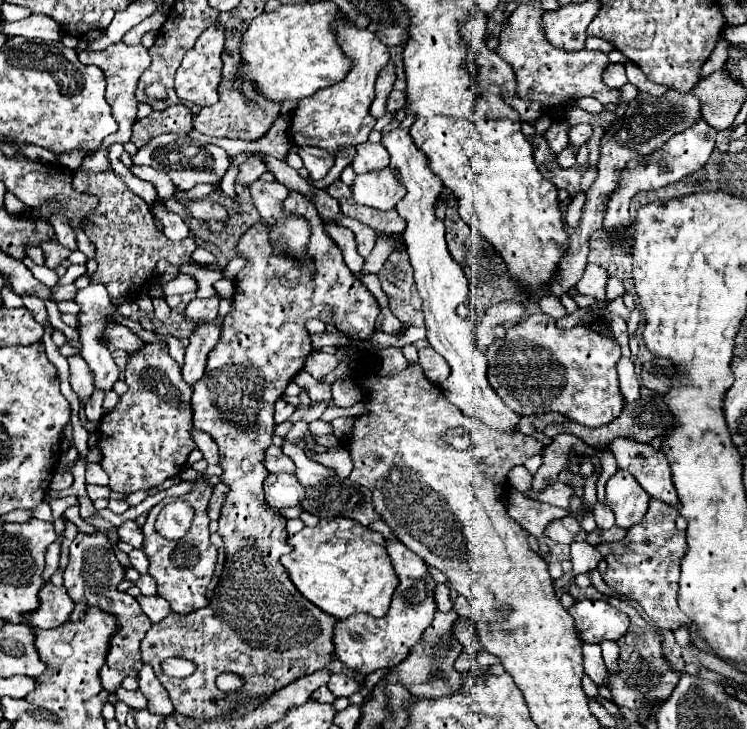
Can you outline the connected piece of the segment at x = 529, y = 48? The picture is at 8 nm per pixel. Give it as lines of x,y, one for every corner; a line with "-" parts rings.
520,3
500,31
500,45
496,53
504,61
510,61
518,81
516,93
522,99
540,101
546,109
546,115
552,119
556,119
556,109
560,109
570,97
594,97
598,101
603,101
604,106
609,103
618,104
620,89
608,89
602,81
602,73
608,65
608,55
590,49
566,51
554,47
544,37
542,15
542,9
532,7
528,3

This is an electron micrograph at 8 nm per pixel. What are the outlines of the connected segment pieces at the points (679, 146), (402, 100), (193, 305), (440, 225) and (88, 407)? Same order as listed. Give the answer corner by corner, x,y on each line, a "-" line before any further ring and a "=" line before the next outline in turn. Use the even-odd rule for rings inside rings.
698,119
692,127
672,135
664,147
652,151
650,155
644,157
634,157
630,159
630,163
626,165
626,169
620,175
618,181
618,189
612,193
612,197
608,199
608,209
606,209
606,217
604,217
604,231
612,231
612,229
626,229
630,225
630,217
628,217
628,201
640,193
640,191
650,191
650,189
660,189
666,187
674,181
680,181
682,177
698,171
710,157
714,143
716,143
716,129
712,125
708,125
704,119
=
392,91
388,97
388,103
386,103
388,113
398,113
404,105
406,105
406,95
402,91
=
214,295
214,297
208,297
208,299
192,299
188,305
186,305
186,317
194,323
198,321
212,321
212,317
218,315
218,305
220,305
220,297
=
404,129
390,131
388,135
382,137
382,145
390,153
390,167
396,171
398,181
406,187
406,195
396,205
396,211
406,221
402,239
406,243
406,251
414,269
418,293
424,301
422,309
426,315
428,341
448,361
452,369
450,377
442,383
442,393
466,415
480,419
494,429
514,431
520,417
502,403
502,399
494,393
494,389
488,383
486,377
488,359
484,351
476,347
476,335
474,335
476,321
464,321
456,315
456,307
466,301
470,287
464,271
456,261
452,261
448,253
448,245
444,239
444,219
438,219
434,211
434,203
440,197
444,185
442,181
438,181
438,177
434,177
434,173
428,171
426,155
420,149
416,149
408,131
=
96,389
96,393
92,394
90,401
85,404
84,410
90,421
100,421
104,413
102,411
102,402
106,393
102,389

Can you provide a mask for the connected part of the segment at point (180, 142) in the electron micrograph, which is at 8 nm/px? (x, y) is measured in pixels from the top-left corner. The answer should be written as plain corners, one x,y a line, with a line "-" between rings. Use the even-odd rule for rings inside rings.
168,133
168,135
154,137
144,147
140,147
138,153
132,157
132,163
134,165
148,165
148,167
166,171
168,177
172,179
172,183
180,191
186,191
186,189
192,189
194,185
200,185
200,183
216,183
216,185
220,185
224,173
228,171
230,157
218,145
202,143
198,139
192,139
190,135
182,137
182,135
176,135
176,133

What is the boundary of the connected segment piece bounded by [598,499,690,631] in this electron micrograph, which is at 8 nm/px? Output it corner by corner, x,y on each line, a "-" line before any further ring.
650,499
648,513
644,519
630,527
622,541
598,545
600,553
608,563
608,571
604,581
616,589
620,595
642,605
646,615
656,623
658,629
678,629
680,625
688,625
686,615
678,609
678,579
680,579
680,561
686,553
686,533
676,529
678,511
662,501

